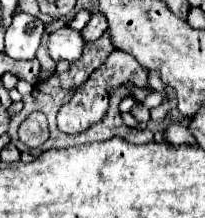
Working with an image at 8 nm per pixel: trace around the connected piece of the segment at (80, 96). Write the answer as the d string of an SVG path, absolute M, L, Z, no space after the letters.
M115 50L107 58L107 62L95 70L83 86L79 86L75 90L73 98L59 108L59 114L57 114L59 130L65 134L79 134L79 132L87 130L89 126L101 122L109 110L109 87L120 86L123 82L133 82L139 88L145 88L147 86L147 70L141 68L141 64L137 64L137 60L133 60L133 56L129 56L127 52Z

